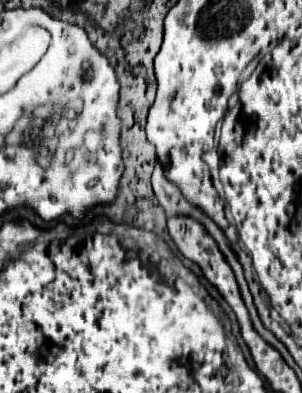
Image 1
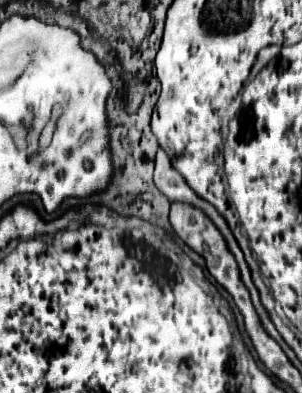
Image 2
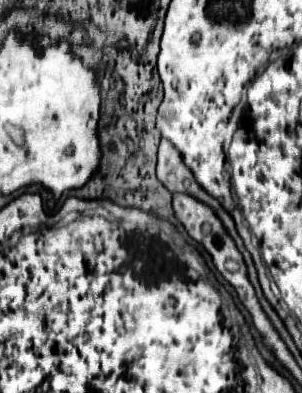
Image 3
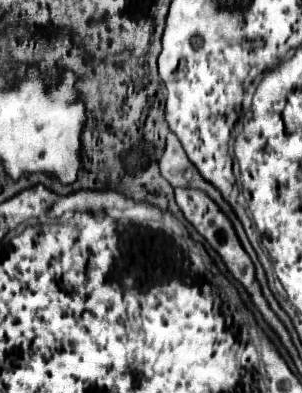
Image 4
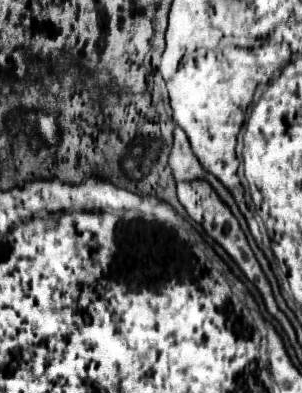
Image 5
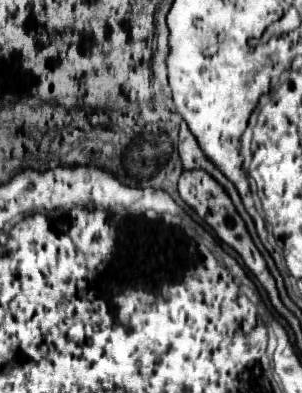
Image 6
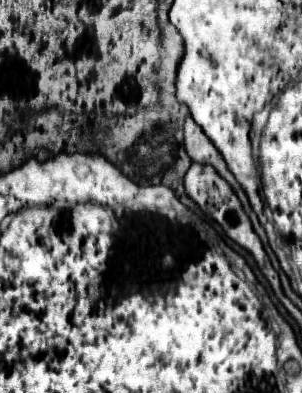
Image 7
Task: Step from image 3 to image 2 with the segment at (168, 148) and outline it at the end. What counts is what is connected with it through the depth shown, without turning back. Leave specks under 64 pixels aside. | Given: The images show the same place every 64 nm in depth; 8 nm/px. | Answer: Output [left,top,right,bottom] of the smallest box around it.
[154,148,206,208]

